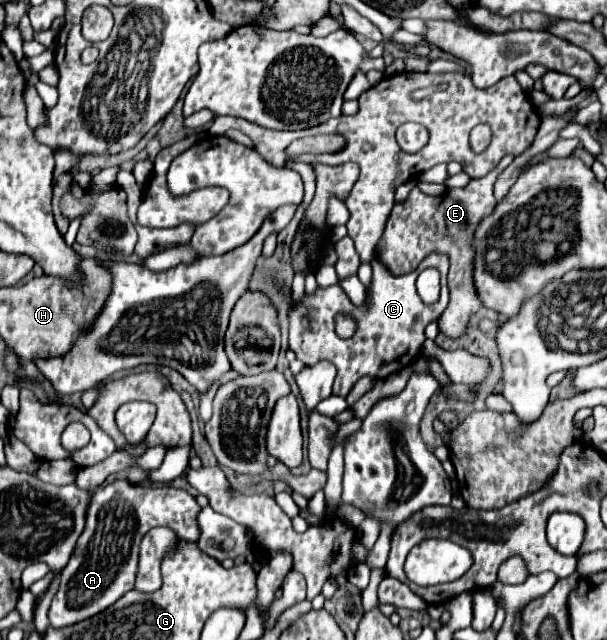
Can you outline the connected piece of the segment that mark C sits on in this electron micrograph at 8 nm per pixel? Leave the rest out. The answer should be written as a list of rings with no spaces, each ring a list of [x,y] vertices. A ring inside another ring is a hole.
[[[432,253],[430,257],[426,257],[418,265],[416,271],[412,271],[410,275],[402,275],[402,277],[392,275],[378,259],[374,259],[372,261],[372,291],[368,295],[368,305],[364,309],[354,307],[340,285],[318,289],[314,295],[306,295],[300,307],[292,307],[290,349],[308,367],[316,365],[318,361],[334,363],[338,369],[334,395],[340,395],[340,397],[346,397],[352,385],[362,375],[384,379],[386,375],[406,367],[410,359],[418,357],[418,353],[421,353],[422,343],[426,340],[424,332],[426,325],[438,319],[448,305],[446,273],[448,273],[448,257],[438,255],[438,253]],[[428,267],[440,269],[442,291],[440,291],[440,301],[434,305],[424,305],[416,293],[416,277],[420,275],[420,271]],[[376,273],[384,273],[384,277]],[[336,315],[348,315],[356,321],[356,333],[350,339],[342,339],[336,335],[334,331]]]

